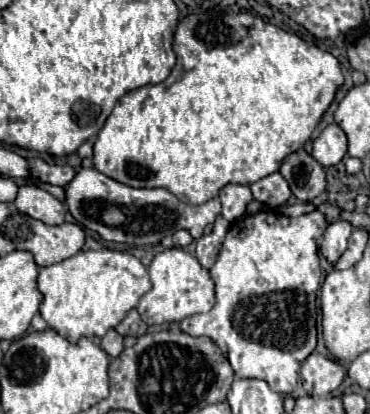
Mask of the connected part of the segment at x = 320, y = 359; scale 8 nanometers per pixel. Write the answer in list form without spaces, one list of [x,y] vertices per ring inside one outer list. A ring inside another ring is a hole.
[[[313,351],[303,361],[303,367],[301,367],[303,389],[309,395],[317,395],[317,397],[327,397],[329,393],[333,393],[341,385],[343,377],[345,377],[343,367],[337,361],[317,351]]]

